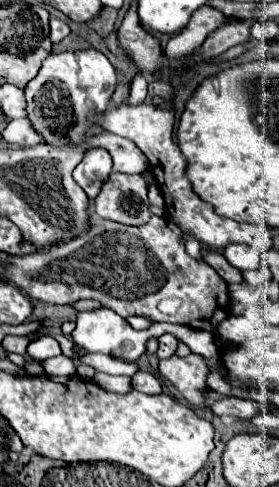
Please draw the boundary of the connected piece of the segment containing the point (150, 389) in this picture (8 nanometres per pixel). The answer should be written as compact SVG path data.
M138 371L138 373L132 375L132 389L140 391L140 393L146 393L146 395L162 393L160 381L152 373L142 373L142 371Z

